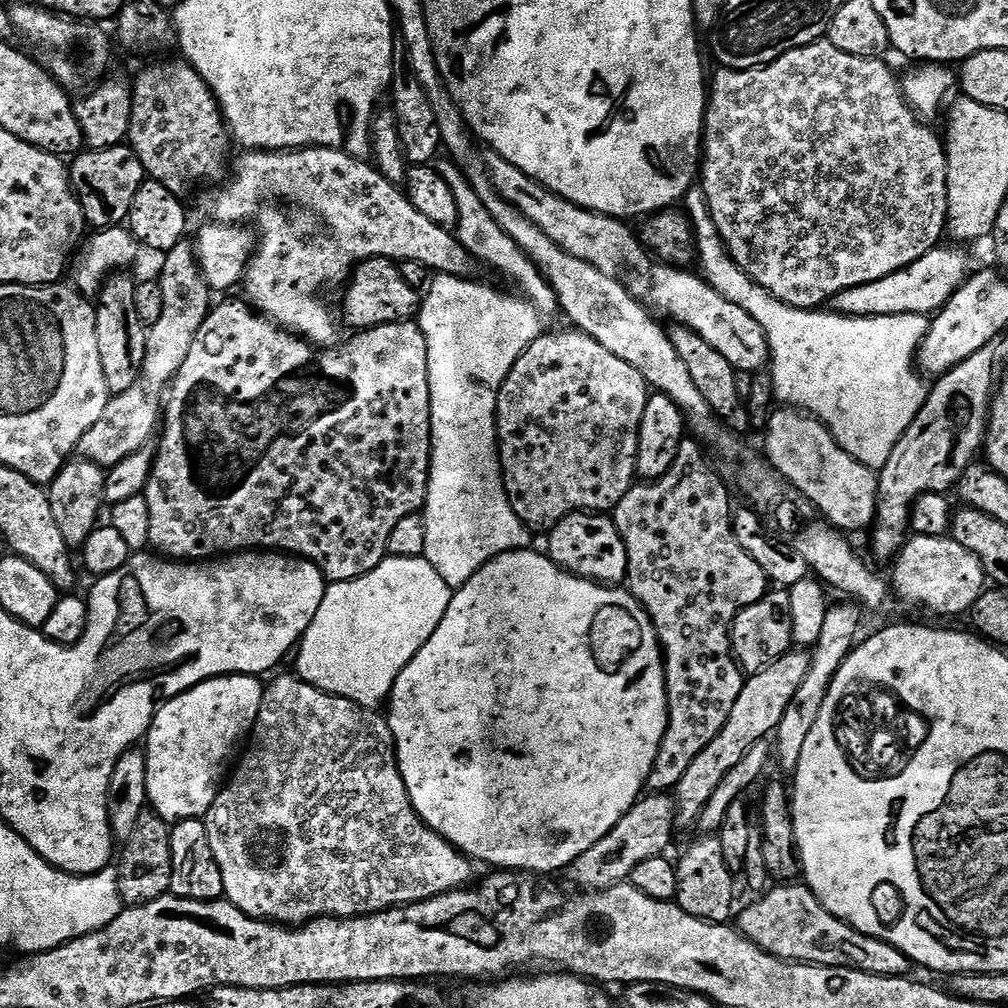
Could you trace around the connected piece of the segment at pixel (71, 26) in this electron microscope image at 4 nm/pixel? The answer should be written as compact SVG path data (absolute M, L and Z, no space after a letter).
M32 4L11 5L10 15L12 17L13 29L29 44L36 48L35 55L39 63L43 64L53 79L60 84L61 88L69 94L87 94L101 83L109 75L108 67L112 64L112 44L108 41L108 36L103 32L103 27L87 20L77 20L70 16L61 16L59 12L50 12L46 8Z

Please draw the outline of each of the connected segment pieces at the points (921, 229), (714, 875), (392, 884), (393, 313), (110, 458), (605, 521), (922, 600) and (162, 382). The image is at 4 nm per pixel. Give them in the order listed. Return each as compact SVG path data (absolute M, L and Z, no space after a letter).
M817 42L815 44L807 44L804 48L790 50L785 56L778 58L772 64L765 64L763 68L751 68L745 72L720 70L720 73L713 80L711 77L710 95L707 97L706 111L704 113L704 139L702 141L702 184L704 180L704 192L702 191L702 194L708 201L708 212L714 218L714 222L720 231L720 237L724 240L724 245L728 247L728 252L734 258L734 262L738 262L740 269L755 284L767 290L773 298L782 301L784 304L789 304L792 308L819 309L821 306L831 302L838 294L842 294L844 290L878 282L898 270L909 268L911 264L918 262L927 252L931 252L933 248L937 247L941 243L940 235L942 237L945 235L948 223L948 153L945 141L941 137L939 140L928 129L931 127L918 119L916 113L912 111L912 107L904 98L902 84L898 76L896 80L895 74L882 61L883 59L880 58L846 54L846 50L838 50L838 46L834 46L830 42Z
M708 834L700 839L704 840L690 845L688 853L676 864L680 881L675 903L679 904L682 910L686 910L686 914L699 920L707 920L709 924L728 924L737 907L736 884L732 881L735 880L734 873L726 866L726 858L722 858L722 842L719 838Z
M289 674L289 676L280 676L271 685L270 683L264 689L264 697L262 698L262 706L260 713L256 719L256 727L250 733L250 741L252 740L252 749L239 757L238 763L235 765L234 771L231 773L230 779L221 787L220 792L216 795L216 801L210 806L207 816L203 817L204 825L208 831L210 838L210 850L214 850L214 862L218 862L218 870L222 870L222 886L224 887L224 896L228 903L234 905L238 910L242 910L246 915L254 917L256 920L265 922L275 922L285 926L303 926L309 921L316 921L321 918L353 918L355 916L370 916L373 912L385 912L388 908L399 908L405 904L417 904L423 900L429 900L435 896L441 896L447 892L455 892L457 889L471 885L473 861L469 860L464 853L458 851L450 842L446 842L446 838L442 838L434 830L430 830L430 826L426 826L422 822L422 818L413 810L412 803L408 797L408 791L404 785L404 779L400 773L400 767L396 761L396 743L392 737L392 731L388 725L387 719L379 711L371 708L363 708L354 702L350 702L341 696L335 696L329 692L318 690L314 686L310 686L299 676Z
M366 260L353 271L344 292L344 320L352 330L363 330L394 322L413 319L419 313L422 303L421 293L406 278L402 278L400 264L391 260Z
M135 387L129 392L113 395L109 399L102 418L98 418L98 422L94 422L94 426L90 426L90 430L82 436L82 442L78 442L76 452L83 459L107 470L118 462L130 458L130 454L149 447L148 439L152 435L153 437L157 435L158 425L162 420L162 408L147 396L149 395L147 391L144 391L145 393L140 391L139 387Z
M572 512L564 516L548 532L550 538L550 552L548 557L564 571L580 576L583 580L594 580L597 584L620 586L628 578L628 559L626 558L626 546L622 542L622 534L618 534L618 526L611 515L598 512Z
M913 535L894 565L892 590L897 599L899 596L908 604L921 605L932 612L952 612L959 604L970 610L986 591L984 564L955 538Z
M182 242L174 246L164 257L164 269L160 272L158 283L162 290L162 315L147 329L145 364L143 383L149 389L167 389L186 362L186 354L190 354L190 346L194 346L194 338L208 317L210 289L200 272L196 259L196 250L191 243Z

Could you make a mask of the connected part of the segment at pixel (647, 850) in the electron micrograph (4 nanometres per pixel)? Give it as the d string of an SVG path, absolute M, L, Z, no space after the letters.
M648 794L637 800L635 806L621 818L618 826L606 834L586 854L579 856L566 870L577 889L590 892L601 892L607 888L613 888L616 884L623 884L629 879L634 866L646 862L646 858L663 856L672 844L672 835L677 835L676 826L676 802L668 794Z

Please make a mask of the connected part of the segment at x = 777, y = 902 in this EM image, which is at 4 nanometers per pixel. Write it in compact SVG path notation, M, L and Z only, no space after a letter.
M784 882L772 887L768 893L751 901L749 908L741 907L738 912L738 930L750 942L754 942L764 952L794 964L817 964L823 968L853 968L871 976L908 976L914 965L902 950L890 946L884 940L870 938L842 922L830 910L820 904L819 898L803 882Z

